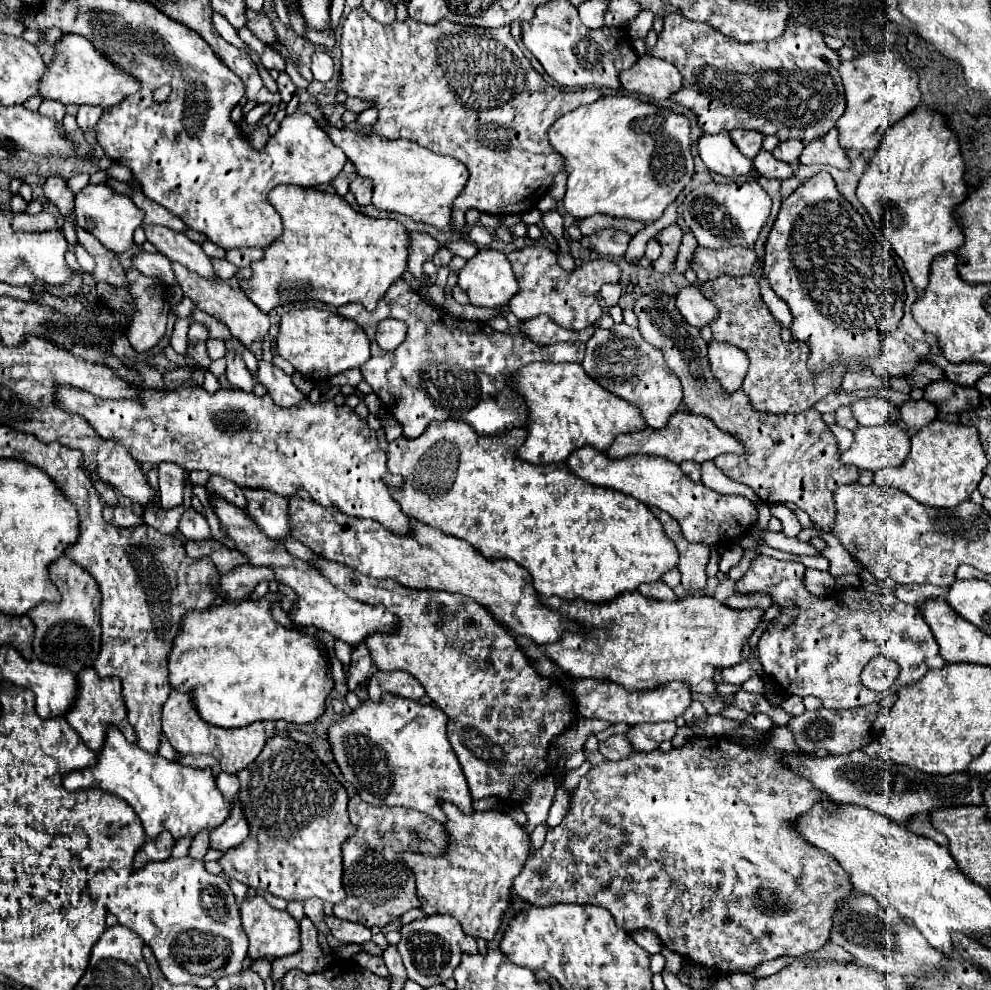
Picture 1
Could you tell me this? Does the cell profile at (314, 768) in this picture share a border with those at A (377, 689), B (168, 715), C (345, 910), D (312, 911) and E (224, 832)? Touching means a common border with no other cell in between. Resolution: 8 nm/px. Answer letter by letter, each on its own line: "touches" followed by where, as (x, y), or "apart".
A: apart
B: touches (254, 759)
C: touches (342, 853)
D: touches (314, 897)
E: touches (246, 822)

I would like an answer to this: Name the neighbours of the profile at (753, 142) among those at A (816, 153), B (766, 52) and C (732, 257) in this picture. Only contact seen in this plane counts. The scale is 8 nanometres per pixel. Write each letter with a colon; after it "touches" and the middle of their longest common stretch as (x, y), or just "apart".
A: apart
B: touches (748, 129)
C: apart

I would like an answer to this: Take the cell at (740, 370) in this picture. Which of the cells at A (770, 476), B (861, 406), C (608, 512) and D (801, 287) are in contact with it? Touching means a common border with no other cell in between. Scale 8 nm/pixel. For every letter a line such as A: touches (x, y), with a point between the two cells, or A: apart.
A: touches (714, 375)
B: apart
C: apart
D: apart

